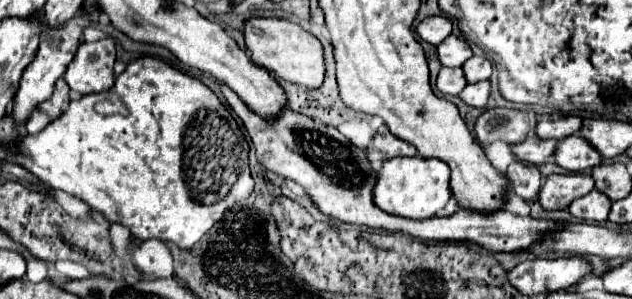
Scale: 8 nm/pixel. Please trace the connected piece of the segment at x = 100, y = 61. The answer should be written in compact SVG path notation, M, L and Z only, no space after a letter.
M111 37L99 39L95 43L83 43L75 59L69 63L63 79L69 89L87 95L103 93L113 87L113 63L115 63L115 45Z

